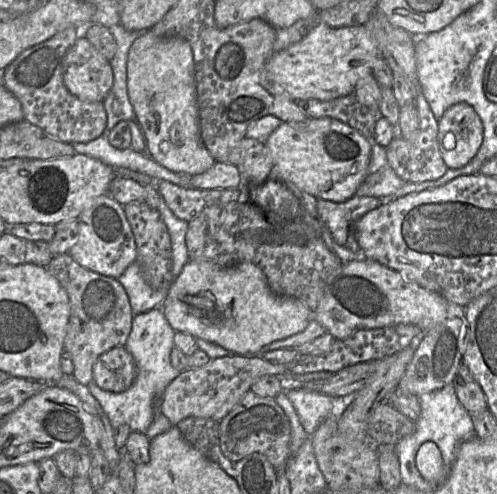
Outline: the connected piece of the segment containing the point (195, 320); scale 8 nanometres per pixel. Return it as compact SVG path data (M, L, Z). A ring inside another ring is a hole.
M189 259L159 308L175 331L218 344L230 353L242 356L260 355L264 346L302 332L311 320L311 311L301 300L275 294L263 271L250 262L222 267L209 261Z

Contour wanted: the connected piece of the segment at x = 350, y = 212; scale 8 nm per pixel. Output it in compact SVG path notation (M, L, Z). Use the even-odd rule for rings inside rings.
M354 195L344 203L317 199L316 205L318 217L328 228L334 241L357 256L362 256L362 250L354 233L354 224L369 211L384 204L388 204L386 198Z

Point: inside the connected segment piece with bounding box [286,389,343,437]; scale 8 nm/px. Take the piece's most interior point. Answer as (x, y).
(312, 407)

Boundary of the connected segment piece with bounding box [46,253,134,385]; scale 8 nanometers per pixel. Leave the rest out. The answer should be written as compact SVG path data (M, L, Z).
M69 253L53 256L46 269L65 289L70 302L70 318L64 339L64 349L71 355L74 378L82 385L93 381L93 366L98 357L114 347L125 346L132 328L133 313L128 295L118 279L90 271L79 265Z

